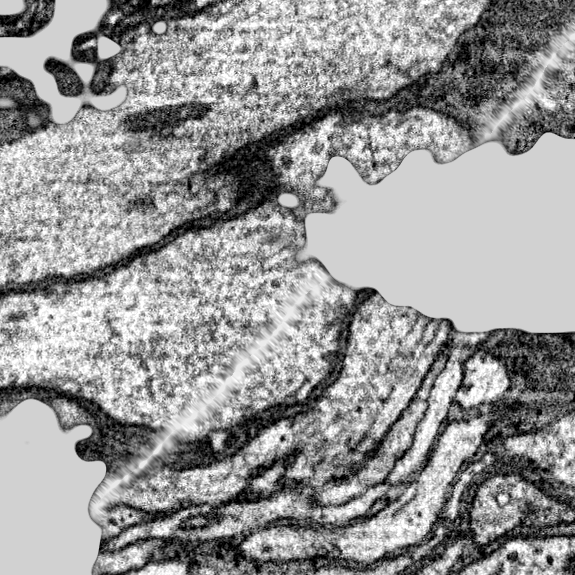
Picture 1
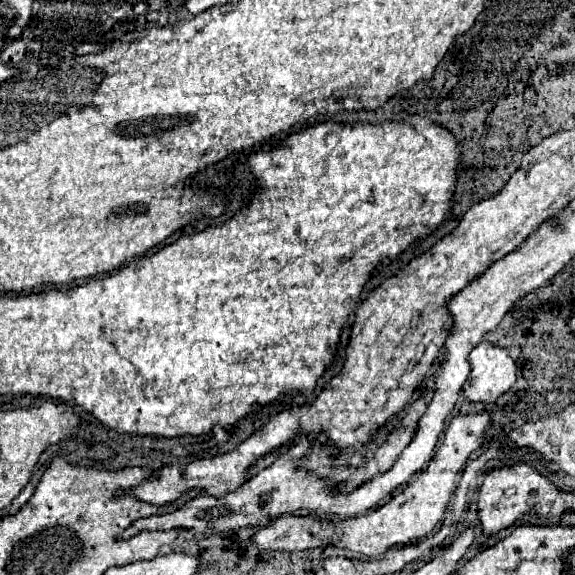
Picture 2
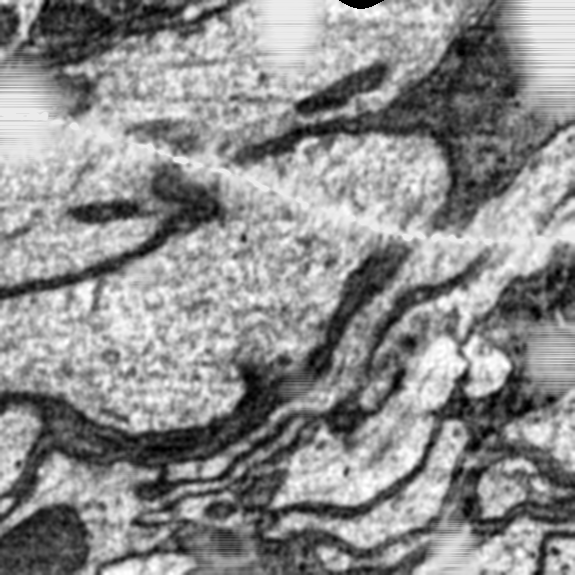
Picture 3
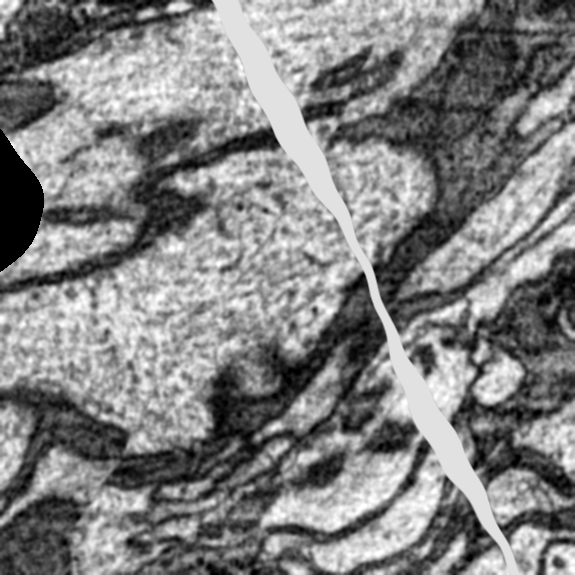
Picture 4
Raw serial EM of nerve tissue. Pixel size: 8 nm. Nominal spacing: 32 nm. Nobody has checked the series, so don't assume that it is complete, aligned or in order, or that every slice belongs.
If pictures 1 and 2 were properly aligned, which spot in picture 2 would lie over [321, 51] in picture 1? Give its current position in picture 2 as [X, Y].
[315, 57]

